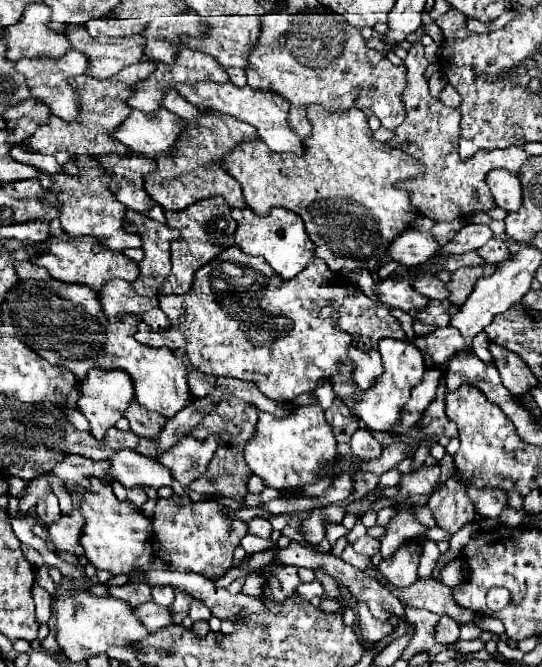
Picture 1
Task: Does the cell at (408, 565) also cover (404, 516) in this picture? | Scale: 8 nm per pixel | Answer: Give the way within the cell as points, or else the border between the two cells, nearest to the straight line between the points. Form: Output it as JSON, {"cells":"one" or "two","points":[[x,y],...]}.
{"cells":"two","points":[[384,559],[391,558],[396,553],[396,550],[398,550],[398,548],[403,543],[408,543],[410,540],[418,538]]}

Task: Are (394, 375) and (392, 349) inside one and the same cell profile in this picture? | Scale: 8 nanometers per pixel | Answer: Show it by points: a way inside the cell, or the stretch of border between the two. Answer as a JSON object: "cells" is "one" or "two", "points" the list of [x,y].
{"cells":"one","points":[[394,362]]}

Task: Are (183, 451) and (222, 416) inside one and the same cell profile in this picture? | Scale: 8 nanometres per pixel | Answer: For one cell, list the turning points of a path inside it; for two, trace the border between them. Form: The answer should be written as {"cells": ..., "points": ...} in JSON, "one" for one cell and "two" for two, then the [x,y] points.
{"cells":"two","points":[[189,487],[194,480],[200,479],[206,473],[220,445],[219,434],[212,434],[203,440],[198,440],[190,435]]}

